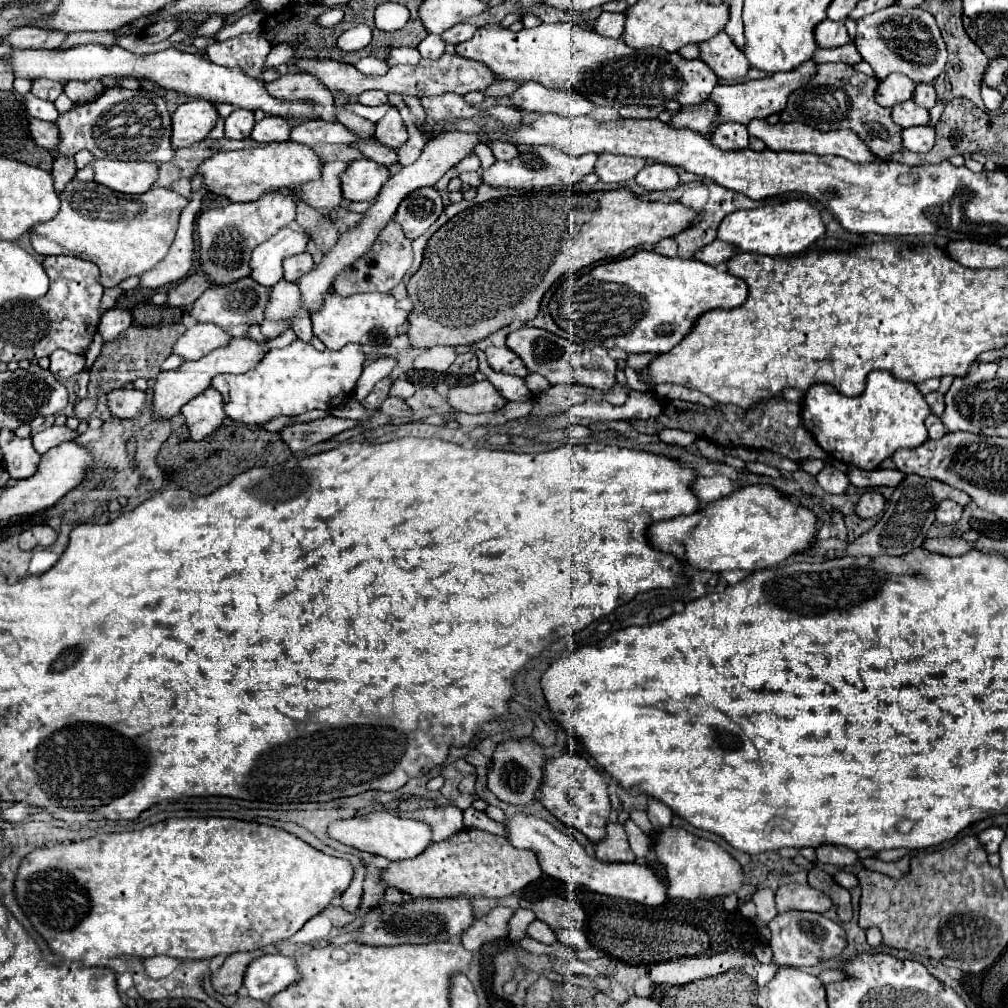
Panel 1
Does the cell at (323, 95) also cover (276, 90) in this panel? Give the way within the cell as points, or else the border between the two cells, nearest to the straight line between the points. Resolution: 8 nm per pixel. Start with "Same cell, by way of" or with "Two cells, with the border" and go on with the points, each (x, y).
Same cell, by way of (292, 80)

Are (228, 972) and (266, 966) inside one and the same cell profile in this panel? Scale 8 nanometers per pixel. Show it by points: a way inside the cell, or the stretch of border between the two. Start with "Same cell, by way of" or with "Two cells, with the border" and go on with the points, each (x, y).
Two cells, with the border (243, 986), (247, 967), (254, 960), (259, 960), (259, 957), (270, 955), (276, 950)

